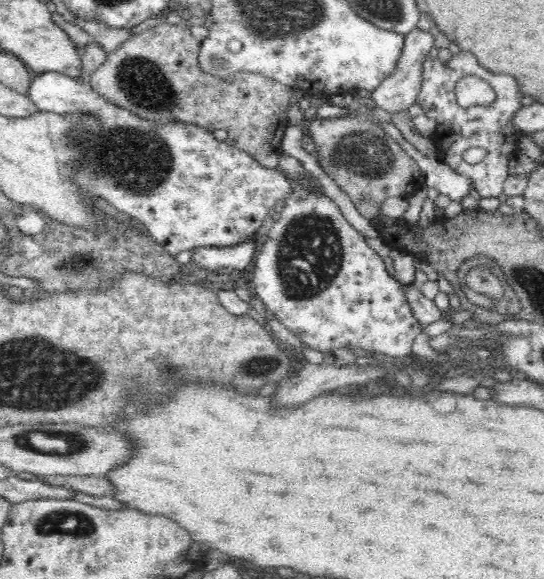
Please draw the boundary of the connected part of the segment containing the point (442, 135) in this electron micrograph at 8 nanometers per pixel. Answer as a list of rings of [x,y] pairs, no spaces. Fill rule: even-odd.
[[[465,50],[459,51],[449,61],[448,66],[443,66],[439,58],[433,59],[427,56],[423,66],[423,89],[416,101],[427,112],[431,119],[438,121],[434,131],[434,143],[437,145],[437,153],[447,165],[459,175],[471,180],[473,187],[482,197],[499,198],[504,193],[504,183],[507,174],[509,159],[520,153],[518,149],[519,139],[523,133],[519,131],[509,119],[517,109],[521,109],[521,96],[517,80],[515,78],[494,74],[477,63],[475,56]],[[477,76],[491,85],[496,94],[495,101],[489,105],[473,105],[461,107],[457,99],[457,83],[464,77]],[[471,147],[483,147],[487,149],[487,155],[476,164],[463,160],[463,153]]]

